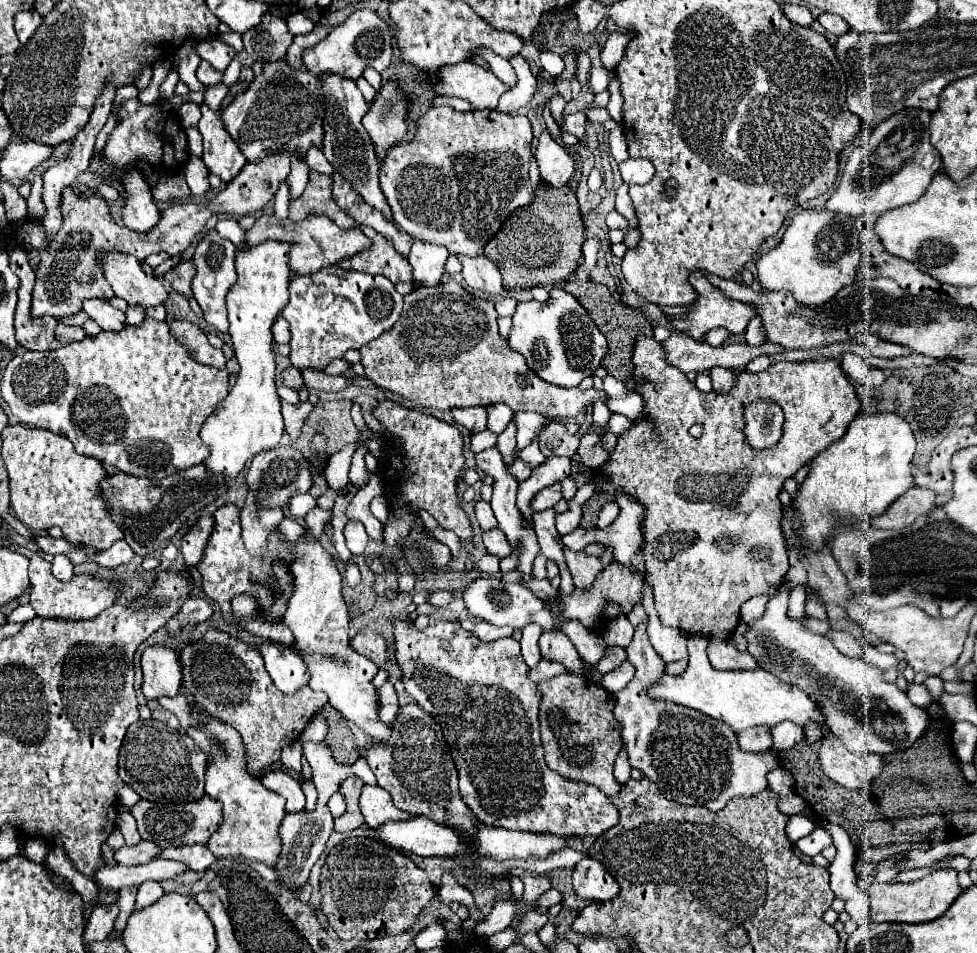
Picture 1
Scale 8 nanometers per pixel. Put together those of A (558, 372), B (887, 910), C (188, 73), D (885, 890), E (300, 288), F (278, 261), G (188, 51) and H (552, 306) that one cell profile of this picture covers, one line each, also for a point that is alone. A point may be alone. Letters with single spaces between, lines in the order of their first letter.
A H
B D
C G
E
F

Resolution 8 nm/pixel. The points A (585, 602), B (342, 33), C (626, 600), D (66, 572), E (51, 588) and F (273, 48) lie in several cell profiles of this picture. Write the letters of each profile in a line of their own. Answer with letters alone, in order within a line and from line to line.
A C
B
D
E
F

